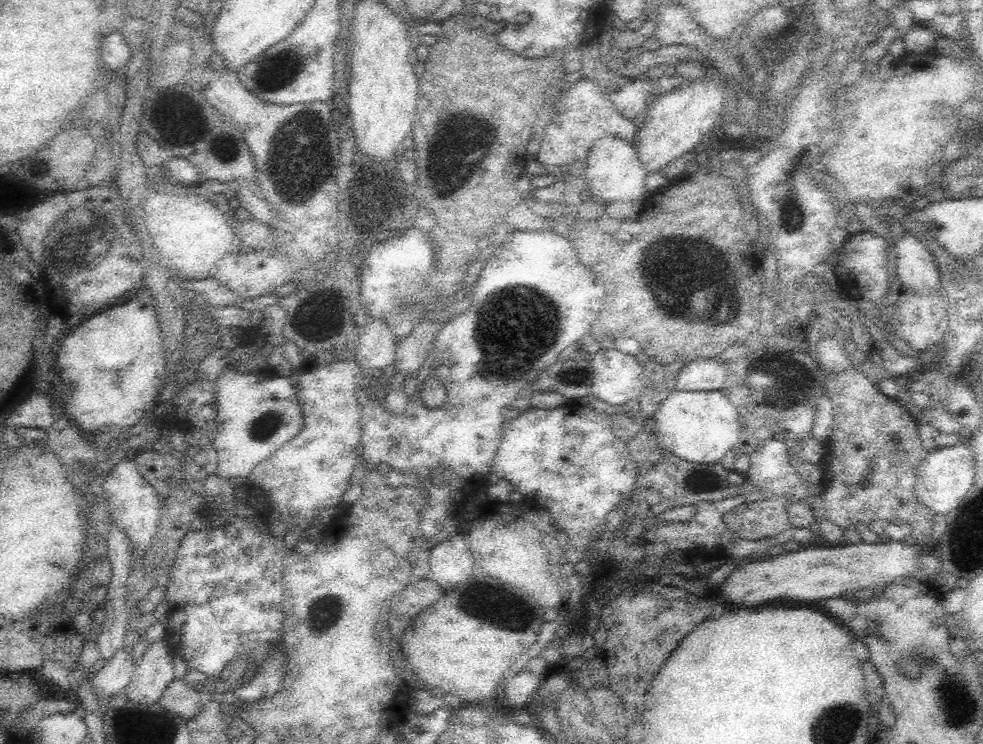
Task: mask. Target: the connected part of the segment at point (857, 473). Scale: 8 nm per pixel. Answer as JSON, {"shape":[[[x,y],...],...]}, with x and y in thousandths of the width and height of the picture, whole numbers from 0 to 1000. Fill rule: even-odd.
{"shape":[[[869,492],[855,500],[841,501],[840,505],[838,505],[838,530],[846,536],[846,555],[848,555],[848,562],[846,562],[846,583],[844,583],[844,589],[837,595],[838,608],[836,621],[838,621],[838,634],[836,634],[834,648],[837,659],[835,664],[827,664],[818,687],[830,691],[830,694],[833,694],[835,698],[842,698],[843,702],[860,712],[863,710],[874,710],[881,718],[885,704],[890,700],[897,700],[899,703],[910,700],[922,702],[927,708],[928,727],[933,733],[944,737],[944,731],[948,728],[948,720],[946,720],[946,715],[948,715],[948,702],[950,702],[950,696],[956,695],[951,688],[948,688],[948,685],[944,685],[944,681],[938,677],[934,672],[934,668],[932,668],[932,640],[934,640],[934,629],[936,629],[936,624],[942,618],[942,613],[944,613],[944,608],[946,606],[939,598],[938,590],[936,589],[936,574],[931,552],[915,534],[904,534],[899,530],[895,526],[892,512],[888,511],[884,504],[875,500],[874,496]]]}

